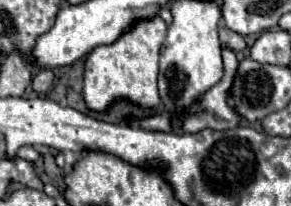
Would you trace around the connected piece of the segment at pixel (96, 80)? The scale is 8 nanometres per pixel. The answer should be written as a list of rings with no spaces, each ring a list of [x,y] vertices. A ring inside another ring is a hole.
[[[161,17],[151,19],[149,23],[137,23],[133,31],[121,35],[111,45],[95,47],[85,61],[85,87],[83,99],[91,111],[105,113],[115,99],[127,99],[143,109],[155,109],[159,105],[157,93],[157,63],[159,51],[165,41],[167,25]]]

